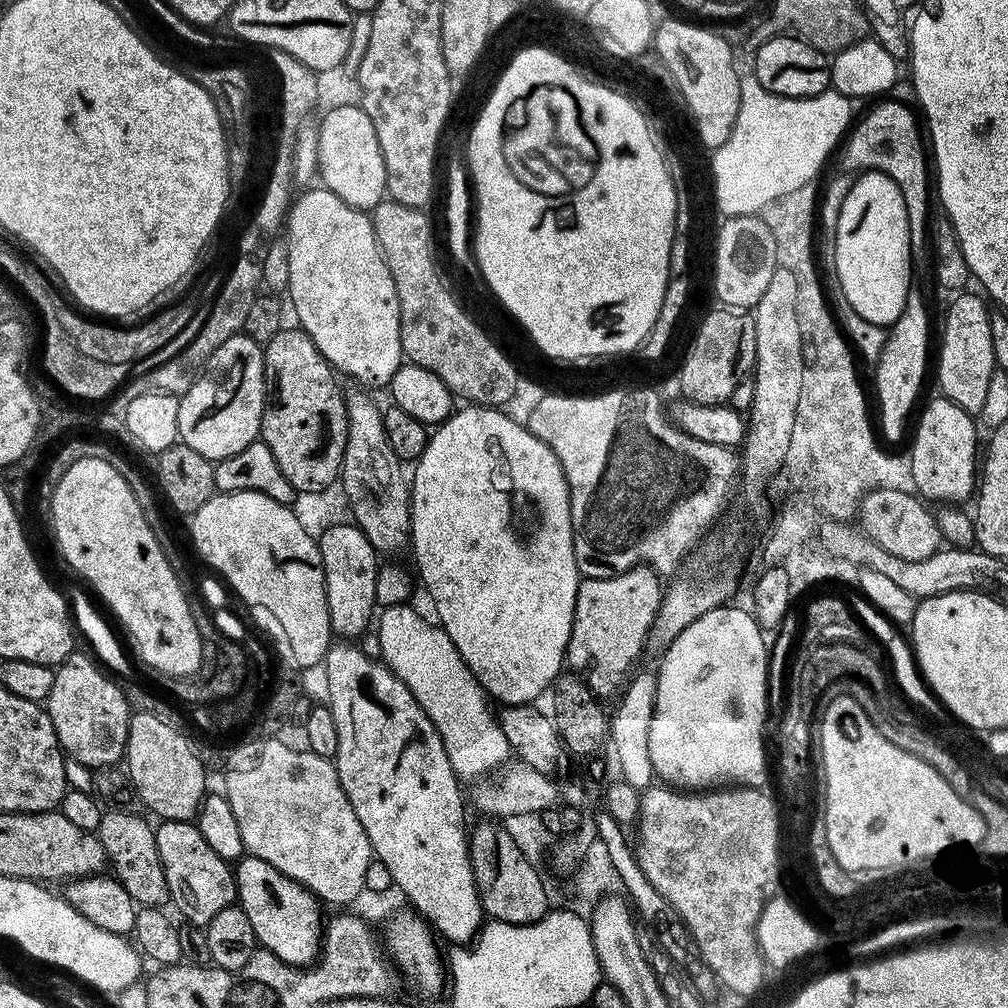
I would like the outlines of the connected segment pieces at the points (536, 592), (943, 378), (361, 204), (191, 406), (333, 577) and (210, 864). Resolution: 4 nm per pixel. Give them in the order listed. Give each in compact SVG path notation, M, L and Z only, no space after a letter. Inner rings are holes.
M460 406L452 415L442 423L431 429L428 444L420 459L415 461L416 473L410 476L410 507L412 510L412 522L410 525L410 549L416 555L416 568L420 571L420 580L436 607L435 619L444 633L451 638L458 654L468 663L468 669L476 675L476 681L484 687L485 693L493 701L501 700L500 704L518 705L535 701L539 692L547 693L553 687L557 676L561 675L566 664L568 651L568 639L572 633L574 622L574 606L578 598L580 581L582 579L576 555L574 554L574 542L572 541L572 513L574 511L574 496L570 491L570 485L564 477L563 466L554 454L554 450L546 442L542 442L523 423L510 419L507 414L496 406ZM510 480L516 480L520 488L530 488L530 494L540 500L542 516L546 524L542 532L538 532L530 540L530 550L518 544L510 532L508 526L508 500L504 496L504 488L510 486Z
M960 294L944 316L944 334L940 346L938 376L945 397L953 400L963 412L980 414L985 405L990 378L997 369L994 347L991 342L990 309L984 305L985 297Z
M359 103L324 112L318 120L318 180L351 208L371 210L385 199L386 166L378 146L378 134Z
M246 334L231 336L208 359L200 377L186 390L184 396L179 397L178 406L178 436L190 450L198 450L210 461L225 460L238 450L246 450L258 439L260 435L260 423L264 413L264 350L261 344Z
M352 522L330 526L321 534L318 543L324 567L324 589L328 599L328 613L332 619L333 633L340 638L359 638L369 631L374 620L372 608L377 607L377 550L374 546L370 546L366 534Z
M169 820L155 825L156 829L156 845L158 846L158 854L162 862L162 870L166 874L166 882L168 883L168 894L171 903L176 903L176 908L181 912L183 919L187 923L199 926L208 925L212 918L220 910L230 907L237 899L236 895L236 877L233 869L230 867L229 861L223 860L210 848L203 834L197 828L195 823L186 820Z

